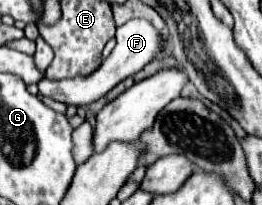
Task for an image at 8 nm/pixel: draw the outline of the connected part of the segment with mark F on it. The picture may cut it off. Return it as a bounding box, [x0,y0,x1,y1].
[38,19,166,105]

